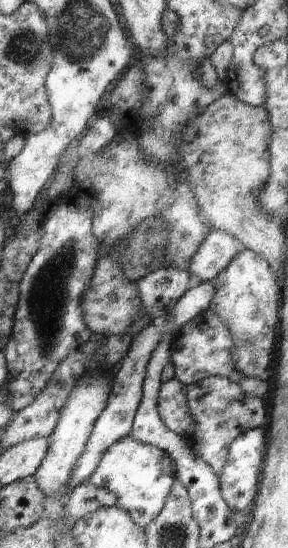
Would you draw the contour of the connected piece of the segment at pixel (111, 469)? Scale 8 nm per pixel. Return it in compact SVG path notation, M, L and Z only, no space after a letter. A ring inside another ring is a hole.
M129 434L106 449L88 481L112 491L117 496L117 506L124 509L136 525L146 529L164 508L176 478L175 464L163 450L138 442Z

